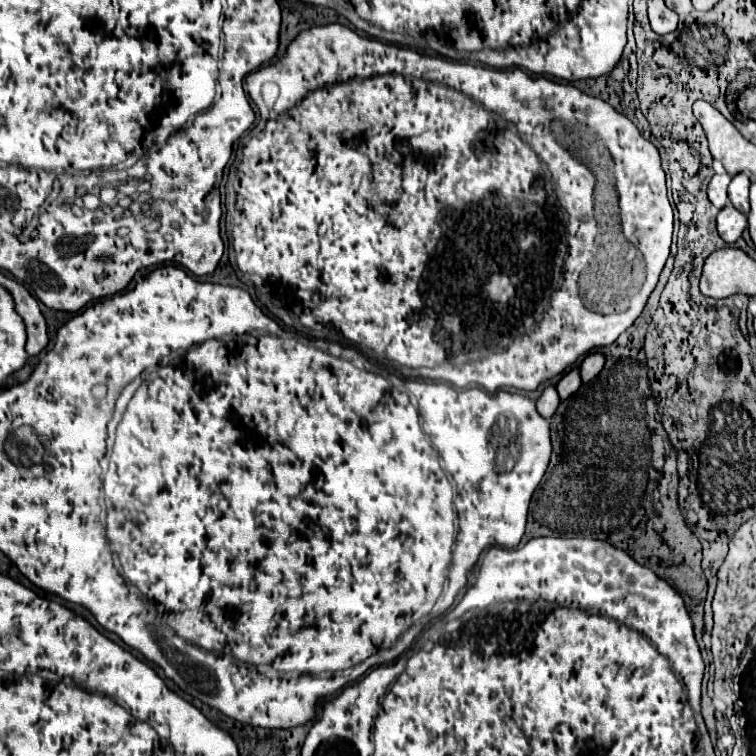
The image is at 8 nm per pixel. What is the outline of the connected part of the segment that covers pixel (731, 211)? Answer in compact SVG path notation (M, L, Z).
M727 204L723 210L719 210L719 214L717 214L717 232L727 244L733 244L743 234L745 226L747 226L747 216L743 216L731 204Z

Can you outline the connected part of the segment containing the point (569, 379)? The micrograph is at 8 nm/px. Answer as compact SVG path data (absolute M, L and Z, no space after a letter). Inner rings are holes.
M573 368L571 372L563 374L563 378L557 382L557 394L561 400L569 398L573 392L577 392L577 388L581 386L581 376L579 376L579 370Z

